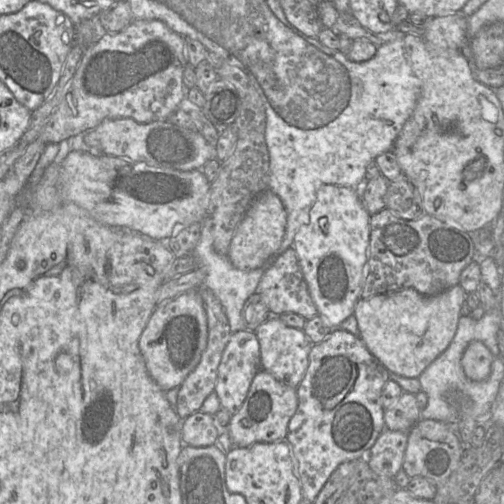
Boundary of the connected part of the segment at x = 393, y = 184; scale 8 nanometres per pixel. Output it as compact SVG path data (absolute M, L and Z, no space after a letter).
M403 173L396 180L389 181L385 204L385 208L405 220L414 220L425 215L418 189Z

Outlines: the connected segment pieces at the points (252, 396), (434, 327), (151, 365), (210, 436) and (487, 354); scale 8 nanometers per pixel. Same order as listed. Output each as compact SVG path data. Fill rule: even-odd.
M260 369L255 375L240 409L227 425L232 447L248 447L255 443L286 440L288 424L298 407L296 388L276 380L270 373Z
M457 284L434 296L405 288L367 299L359 298L354 307L359 337L389 373L418 378L451 343L466 296L467 293Z
M190 290L158 304L139 339L149 375L163 390L180 387L199 363L207 345L207 315L198 290Z
M197 411L181 423L183 445L206 447L218 444L220 430L215 424L214 415Z
M472 341L461 358L461 366L466 377L472 381L483 381L491 372L494 356L481 341Z

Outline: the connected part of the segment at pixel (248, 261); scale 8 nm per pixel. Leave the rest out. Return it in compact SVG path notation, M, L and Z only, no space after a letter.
M267 189L248 207L230 242L228 258L240 270L261 267L280 247L286 228L287 214L281 199Z

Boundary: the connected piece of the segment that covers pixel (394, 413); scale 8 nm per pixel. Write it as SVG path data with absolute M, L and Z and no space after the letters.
M403 392L393 407L384 410L385 428L408 432L421 417L416 396Z

